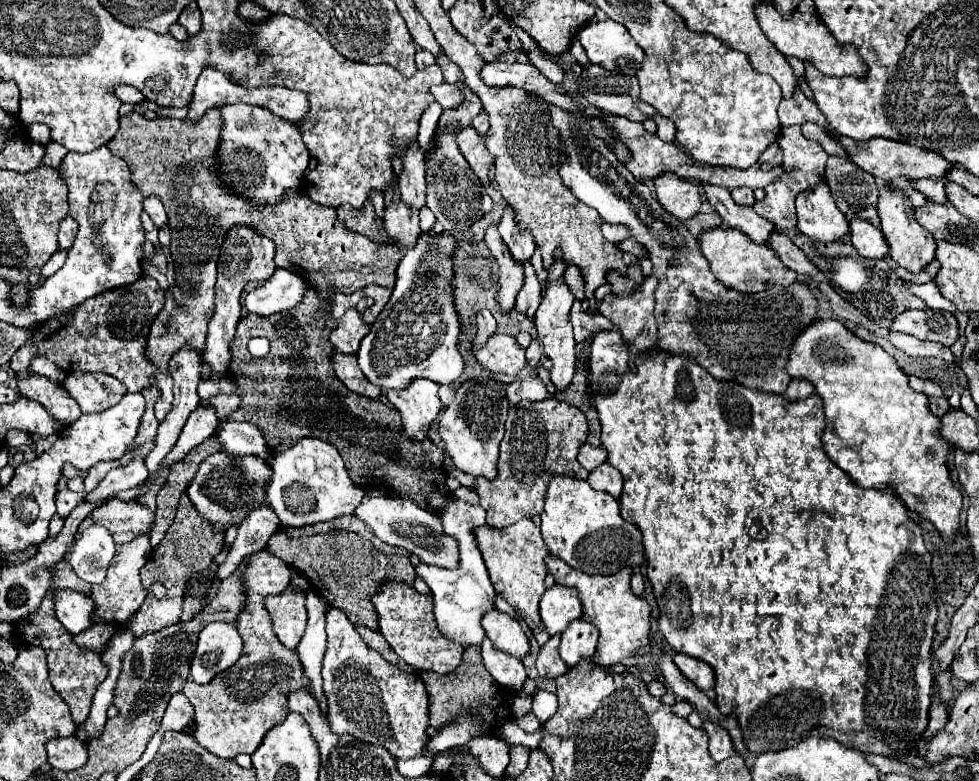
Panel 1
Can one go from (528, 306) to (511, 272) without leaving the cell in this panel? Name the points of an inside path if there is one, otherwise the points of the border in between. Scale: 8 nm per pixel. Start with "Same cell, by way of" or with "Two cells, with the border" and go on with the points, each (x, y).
Two cells, with the border (515, 307), (515, 299), (518, 295), (518, 292), (522, 289), (523, 279), (525, 276), (523, 263)

